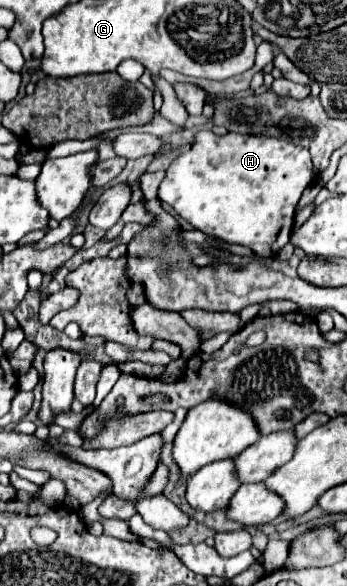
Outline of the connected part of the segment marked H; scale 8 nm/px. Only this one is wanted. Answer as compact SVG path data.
M202 131L195 136L190 149L180 153L170 163L160 185L158 199L168 203L178 213L178 217L186 219L194 229L212 237L212 249L220 249L218 243L224 241L228 245L244 245L258 257L274 257L288 243L296 205L304 189L315 177L310 153L302 145L262 135L240 135L234 132L217 135L212 131Z

